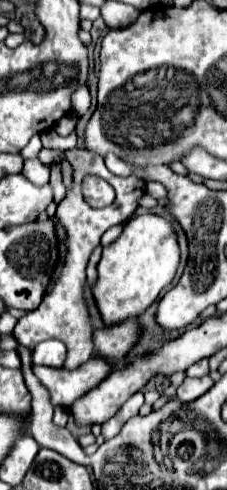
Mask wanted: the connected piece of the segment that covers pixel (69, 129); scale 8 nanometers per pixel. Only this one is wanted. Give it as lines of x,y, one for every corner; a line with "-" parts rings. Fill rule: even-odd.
65,115
65,117
55,125
55,131
57,131
59,135
67,137
67,135
73,133
75,125
77,125
77,117
75,117
75,115

